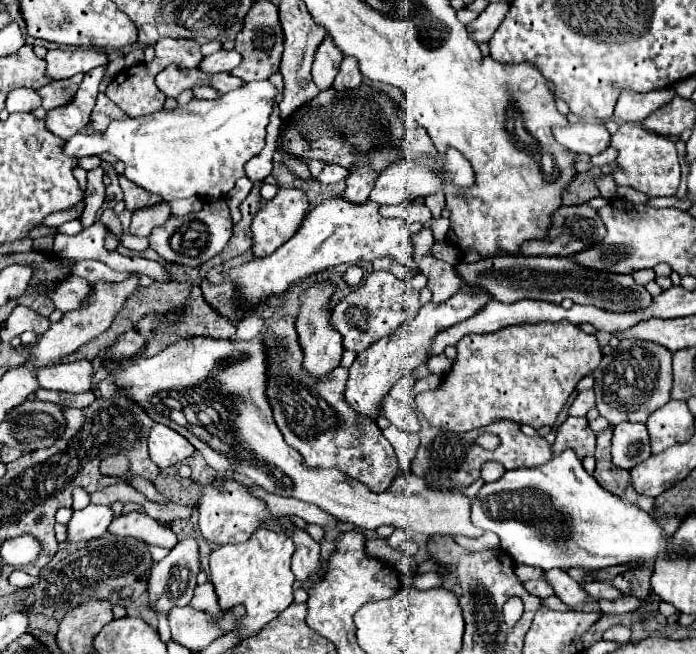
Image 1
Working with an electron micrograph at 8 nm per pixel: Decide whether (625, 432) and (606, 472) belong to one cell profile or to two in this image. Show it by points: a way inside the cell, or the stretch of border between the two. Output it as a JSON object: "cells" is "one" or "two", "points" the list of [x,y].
{"cells":"two","points":[[614,427],[611,450],[613,464],[615,466],[618,466],[619,468],[630,471]]}

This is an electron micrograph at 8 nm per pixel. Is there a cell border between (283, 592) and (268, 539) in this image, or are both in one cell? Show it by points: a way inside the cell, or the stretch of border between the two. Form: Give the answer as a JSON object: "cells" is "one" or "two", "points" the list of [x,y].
{"cells":"one","points":[[284,591]]}

